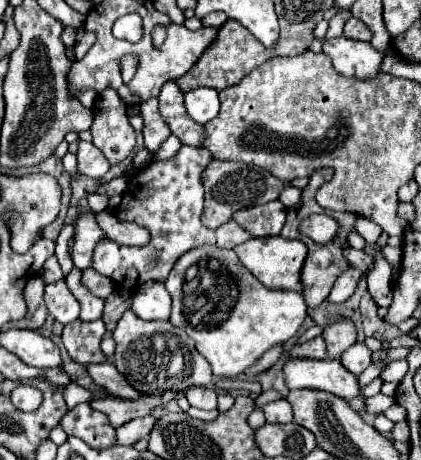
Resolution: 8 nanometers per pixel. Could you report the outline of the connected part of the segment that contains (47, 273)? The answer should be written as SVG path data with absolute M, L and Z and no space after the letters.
M50 257L50 259L44 263L40 275L44 277L46 283L52 283L52 281L60 281L60 279L64 279L64 273L62 273L62 269L60 269L56 257Z

